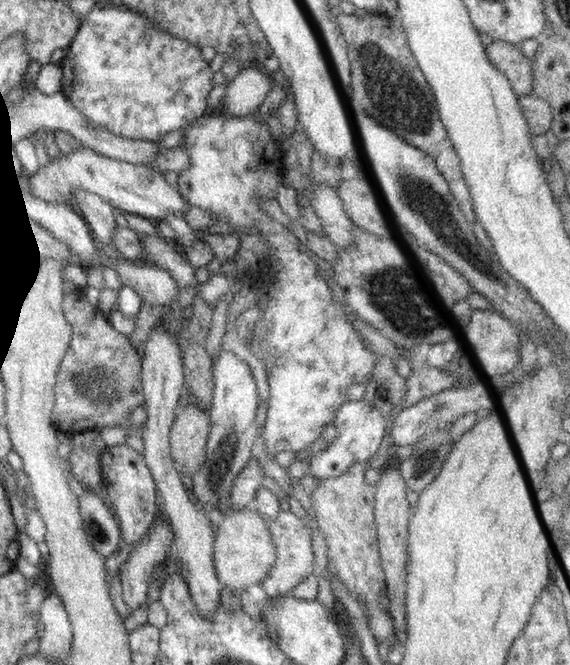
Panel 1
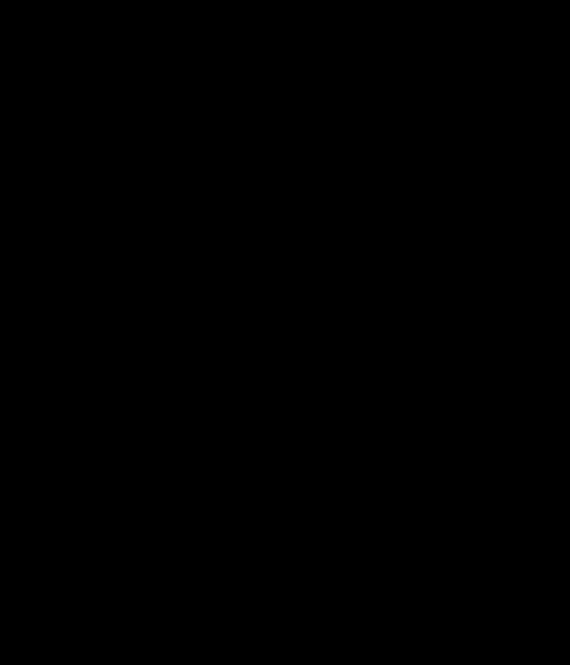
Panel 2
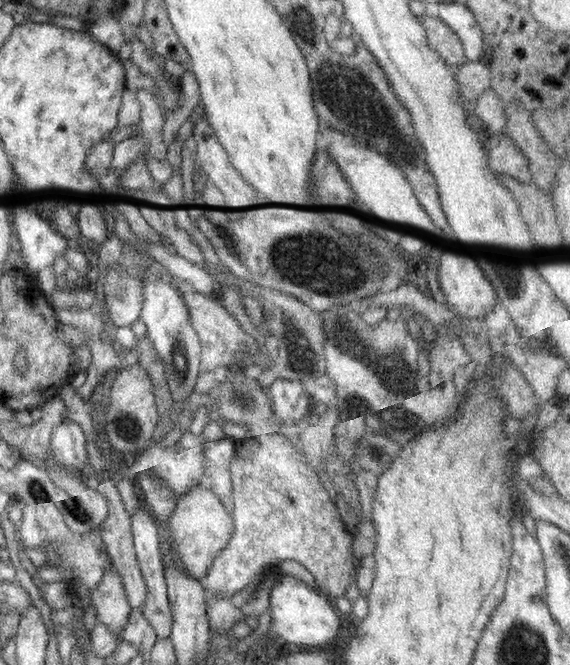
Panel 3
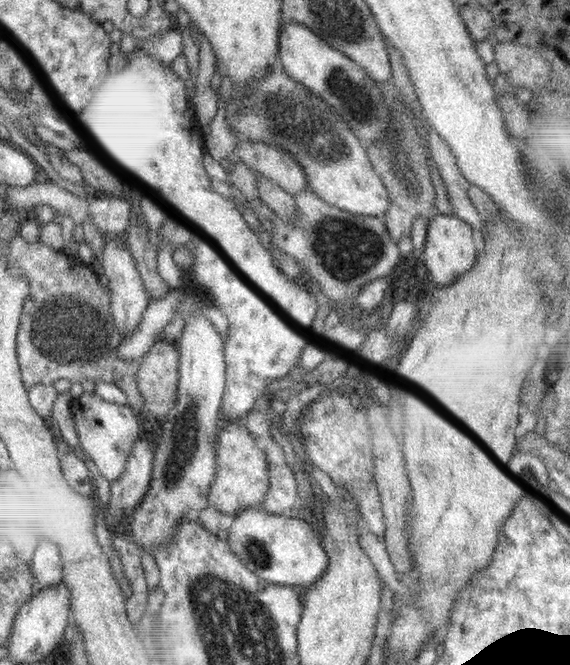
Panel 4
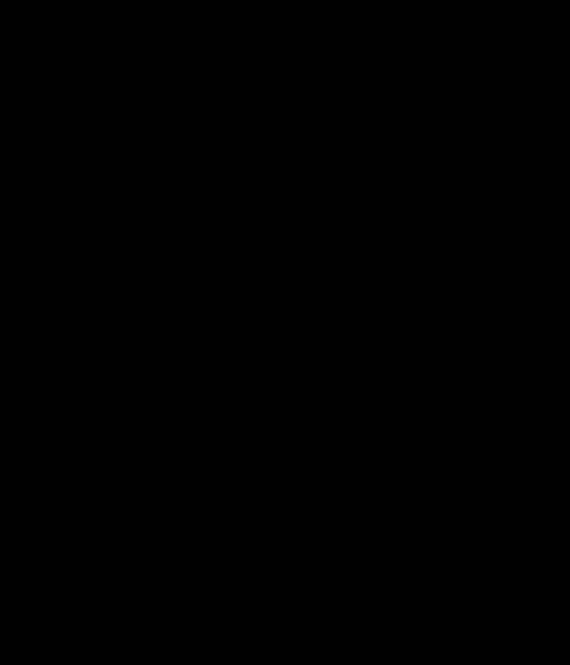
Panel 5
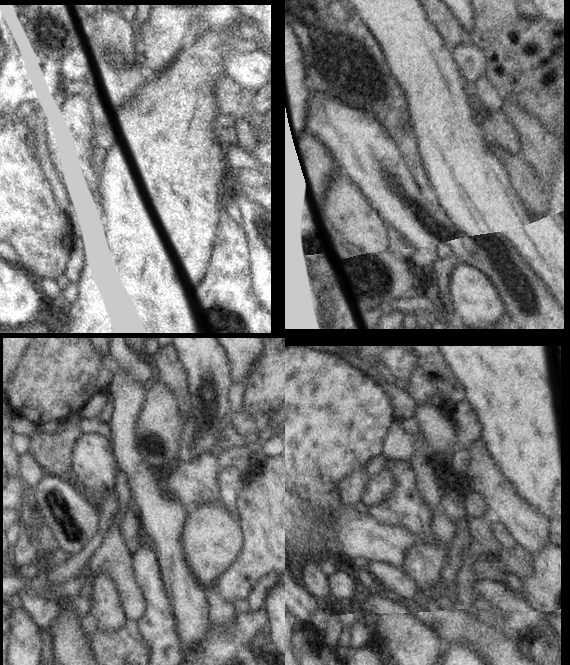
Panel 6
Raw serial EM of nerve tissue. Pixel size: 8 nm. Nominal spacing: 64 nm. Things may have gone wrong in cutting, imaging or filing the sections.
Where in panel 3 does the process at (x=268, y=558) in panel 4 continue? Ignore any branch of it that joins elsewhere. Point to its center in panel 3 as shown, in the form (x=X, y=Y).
(x=301, y=617)

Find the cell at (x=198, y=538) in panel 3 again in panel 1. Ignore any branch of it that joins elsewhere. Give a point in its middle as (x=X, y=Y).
(x=243, y=550)

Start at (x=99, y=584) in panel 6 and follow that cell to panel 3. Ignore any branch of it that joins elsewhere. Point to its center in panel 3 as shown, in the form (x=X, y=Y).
(x=109, y=602)

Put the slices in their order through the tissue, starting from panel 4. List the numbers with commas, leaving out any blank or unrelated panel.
4, 1, 6, 3

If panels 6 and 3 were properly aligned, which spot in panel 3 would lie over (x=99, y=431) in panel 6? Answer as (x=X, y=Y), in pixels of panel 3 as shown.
(x=76, y=420)

